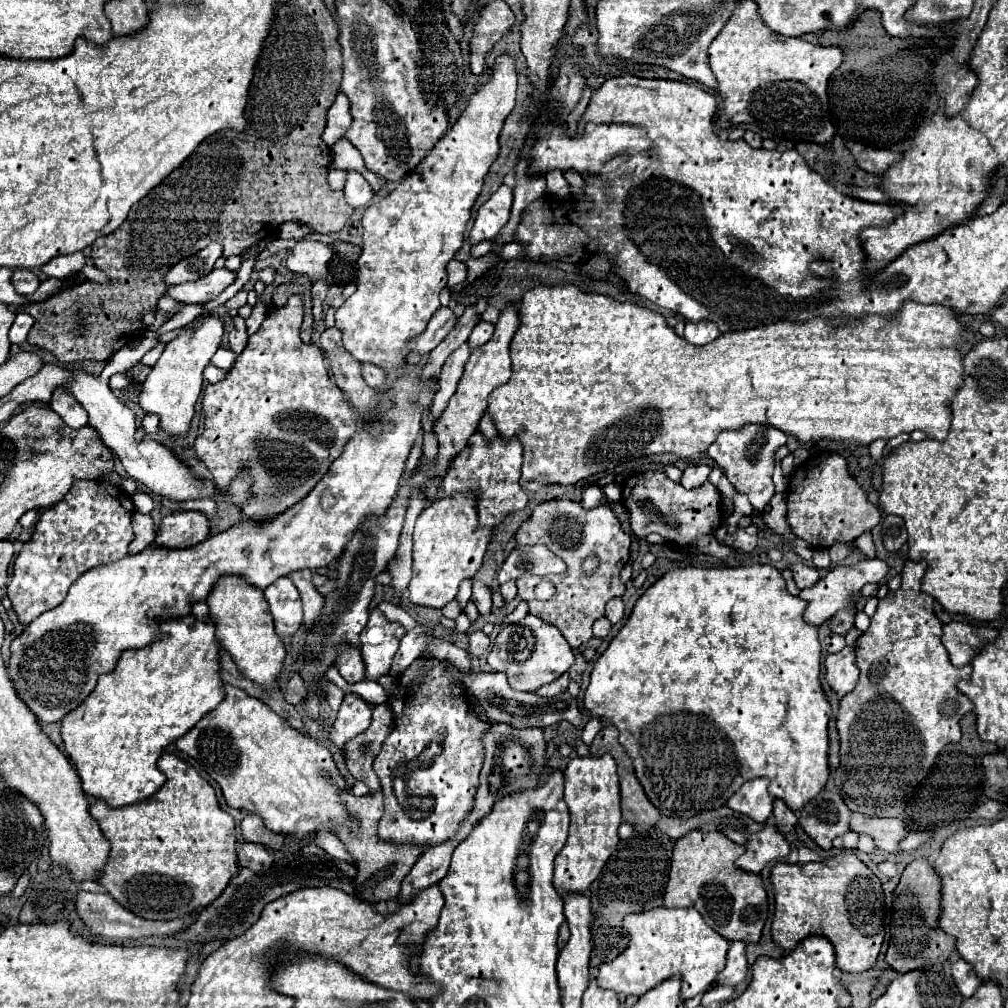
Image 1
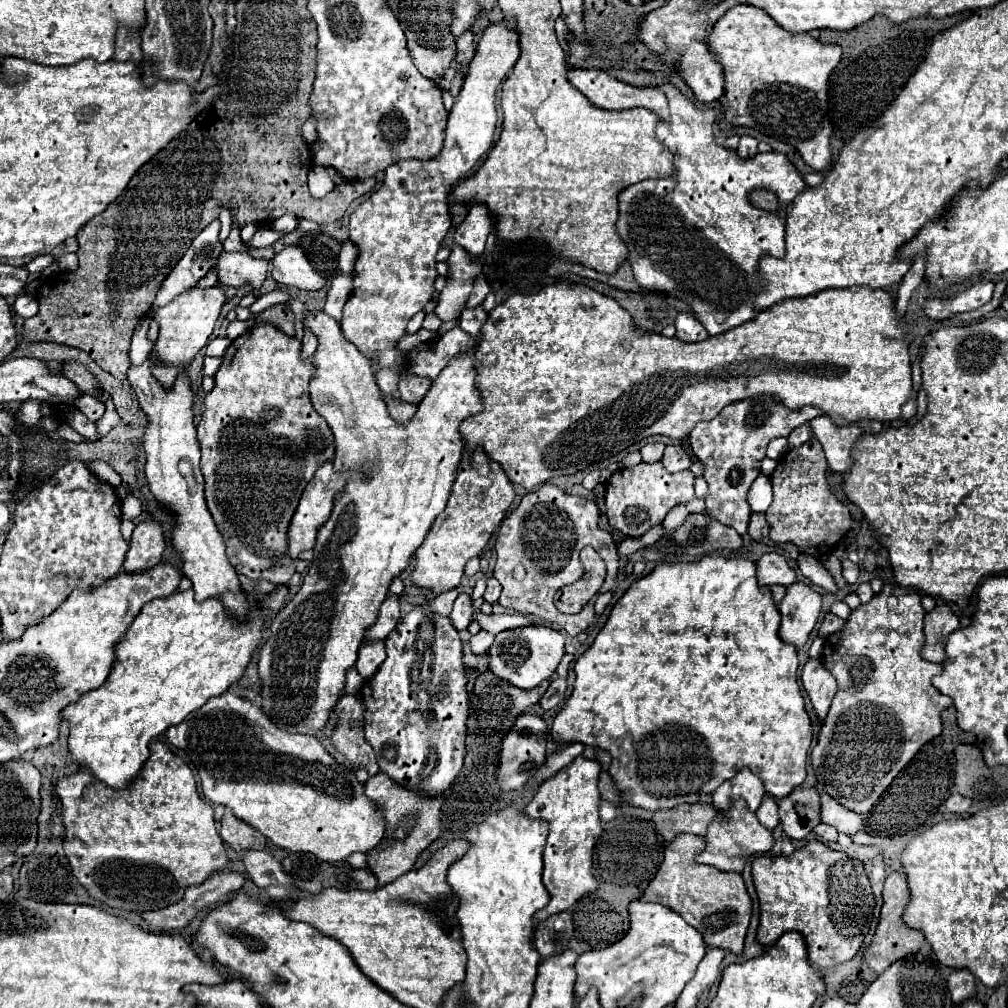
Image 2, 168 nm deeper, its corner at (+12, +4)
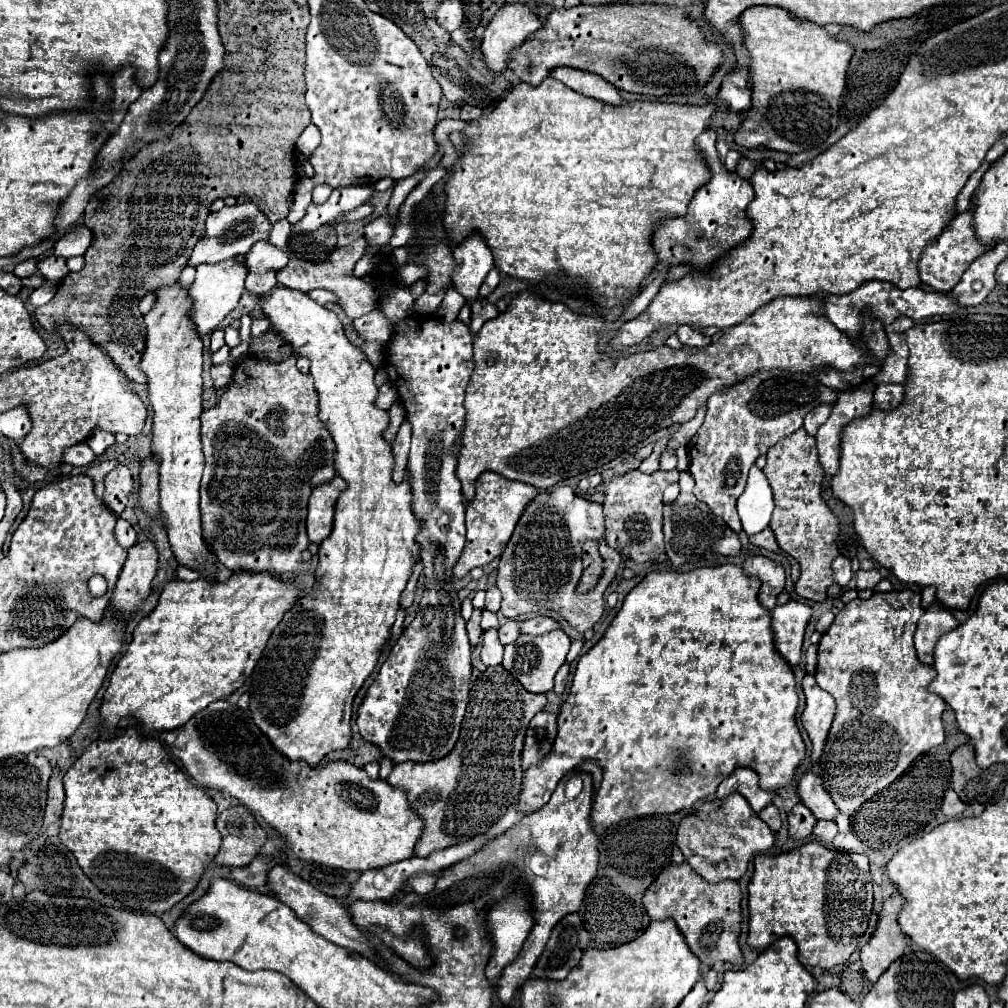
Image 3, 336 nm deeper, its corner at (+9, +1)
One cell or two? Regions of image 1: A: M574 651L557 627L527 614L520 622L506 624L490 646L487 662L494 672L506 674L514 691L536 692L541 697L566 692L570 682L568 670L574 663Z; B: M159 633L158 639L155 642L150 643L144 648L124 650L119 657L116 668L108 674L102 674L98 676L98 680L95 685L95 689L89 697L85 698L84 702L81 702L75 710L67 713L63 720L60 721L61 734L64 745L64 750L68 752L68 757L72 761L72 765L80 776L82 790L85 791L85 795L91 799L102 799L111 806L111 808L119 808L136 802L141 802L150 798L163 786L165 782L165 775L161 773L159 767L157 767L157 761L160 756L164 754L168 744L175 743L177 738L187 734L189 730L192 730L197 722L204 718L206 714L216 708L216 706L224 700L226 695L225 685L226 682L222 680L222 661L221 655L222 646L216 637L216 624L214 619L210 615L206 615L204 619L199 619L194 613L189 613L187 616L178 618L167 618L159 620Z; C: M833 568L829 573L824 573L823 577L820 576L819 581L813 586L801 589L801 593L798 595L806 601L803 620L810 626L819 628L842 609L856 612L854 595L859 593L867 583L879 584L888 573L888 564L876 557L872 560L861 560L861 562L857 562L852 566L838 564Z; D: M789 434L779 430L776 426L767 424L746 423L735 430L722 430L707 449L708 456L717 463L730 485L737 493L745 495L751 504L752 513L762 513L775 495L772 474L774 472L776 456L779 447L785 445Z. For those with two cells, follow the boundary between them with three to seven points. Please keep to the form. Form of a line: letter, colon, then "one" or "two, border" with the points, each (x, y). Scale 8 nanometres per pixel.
A: two, border (566, 673), (545, 683), (535, 691)
B: one
C: one
D: one

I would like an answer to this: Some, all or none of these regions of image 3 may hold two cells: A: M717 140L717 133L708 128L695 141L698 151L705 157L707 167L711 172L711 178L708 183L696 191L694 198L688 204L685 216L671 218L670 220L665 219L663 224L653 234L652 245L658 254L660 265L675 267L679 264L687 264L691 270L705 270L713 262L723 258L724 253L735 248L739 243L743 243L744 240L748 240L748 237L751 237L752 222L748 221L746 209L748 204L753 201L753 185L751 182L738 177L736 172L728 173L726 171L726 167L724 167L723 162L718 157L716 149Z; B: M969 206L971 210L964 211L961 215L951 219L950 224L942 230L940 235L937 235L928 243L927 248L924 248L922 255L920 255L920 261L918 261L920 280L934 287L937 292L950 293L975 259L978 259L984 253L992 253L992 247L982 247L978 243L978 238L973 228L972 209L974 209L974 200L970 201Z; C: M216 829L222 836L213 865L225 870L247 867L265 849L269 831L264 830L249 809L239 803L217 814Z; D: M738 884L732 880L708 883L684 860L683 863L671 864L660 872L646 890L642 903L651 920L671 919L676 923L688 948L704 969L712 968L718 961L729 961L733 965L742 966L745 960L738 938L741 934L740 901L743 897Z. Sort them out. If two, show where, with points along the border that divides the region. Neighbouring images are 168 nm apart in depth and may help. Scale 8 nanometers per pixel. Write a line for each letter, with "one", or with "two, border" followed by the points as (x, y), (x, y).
A: one
B: one
C: one
D: one

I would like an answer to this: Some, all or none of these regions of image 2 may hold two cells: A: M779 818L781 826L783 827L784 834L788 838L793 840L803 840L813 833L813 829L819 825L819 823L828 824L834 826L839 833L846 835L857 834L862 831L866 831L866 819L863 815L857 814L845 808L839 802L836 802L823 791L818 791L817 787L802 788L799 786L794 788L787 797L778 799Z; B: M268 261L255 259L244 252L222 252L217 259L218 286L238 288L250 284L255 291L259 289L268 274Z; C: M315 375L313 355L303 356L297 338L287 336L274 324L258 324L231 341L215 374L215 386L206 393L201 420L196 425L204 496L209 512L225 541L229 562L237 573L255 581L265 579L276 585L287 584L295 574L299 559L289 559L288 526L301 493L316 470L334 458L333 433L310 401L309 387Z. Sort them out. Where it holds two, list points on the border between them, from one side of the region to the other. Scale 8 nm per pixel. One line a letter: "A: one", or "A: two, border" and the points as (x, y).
A: two, border (820, 791), (820, 807), (821, 822)
B: one
C: one

